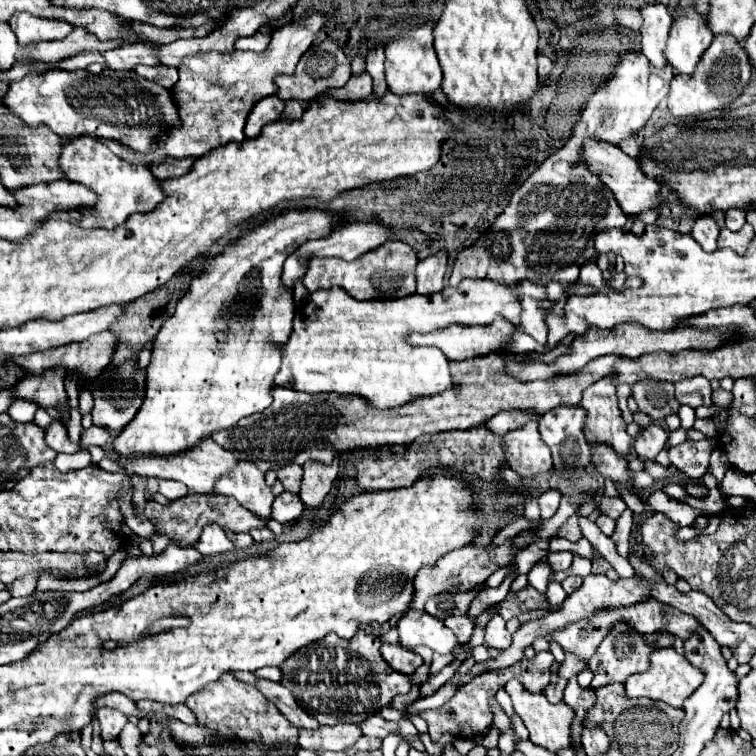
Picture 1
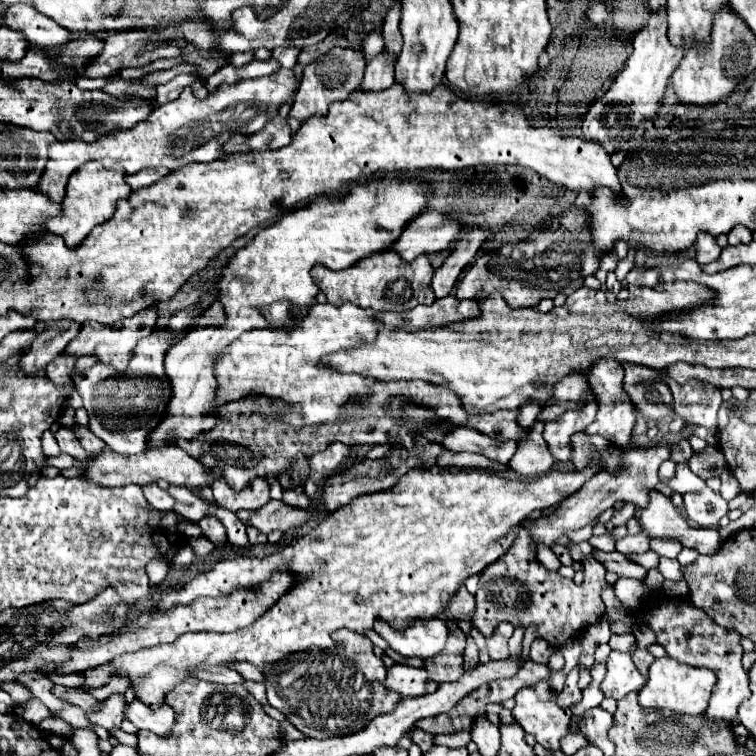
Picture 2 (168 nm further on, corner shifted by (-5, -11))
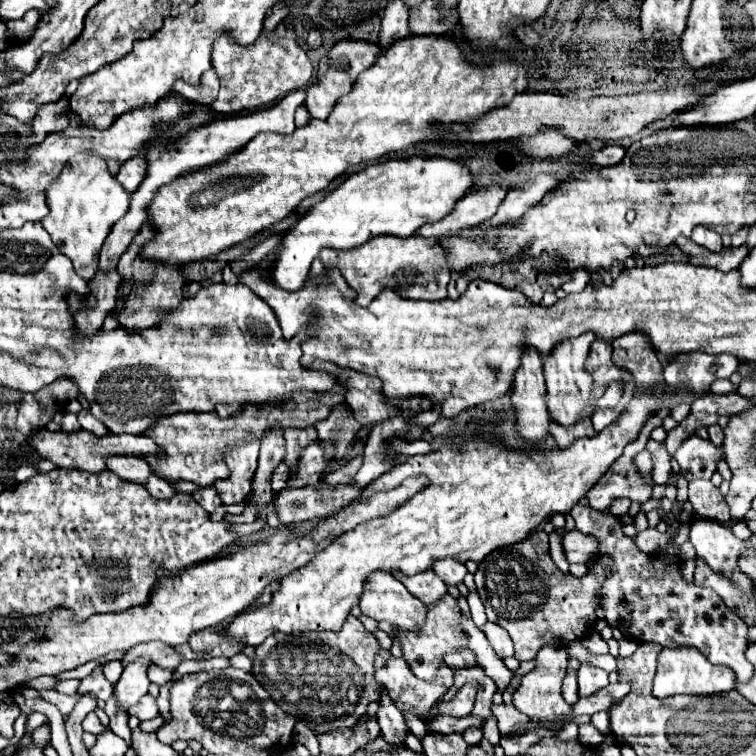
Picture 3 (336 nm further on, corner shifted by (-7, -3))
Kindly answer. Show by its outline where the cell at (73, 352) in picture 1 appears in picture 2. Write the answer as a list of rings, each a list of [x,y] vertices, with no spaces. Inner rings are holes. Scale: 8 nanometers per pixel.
[[[149,307],[129,319],[121,319],[113,325],[101,325],[101,323],[83,323],[79,335],[63,349],[63,355],[67,357],[85,357],[85,355],[91,355],[97,359],[97,363],[103,363],[103,365],[109,365],[117,371],[123,371],[129,363],[129,359],[133,357],[133,349],[137,347],[139,339],[147,337],[153,327],[155,327],[155,319],[157,319],[157,313],[155,313],[155,307]]]

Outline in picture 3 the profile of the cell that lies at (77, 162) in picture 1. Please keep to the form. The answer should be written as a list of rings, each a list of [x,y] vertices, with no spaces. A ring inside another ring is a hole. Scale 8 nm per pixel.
[[[79,155],[79,159],[63,169],[63,173],[47,185],[49,215],[41,221],[63,255],[73,261],[75,273],[91,281],[97,273],[99,251],[115,221],[127,213],[129,193],[109,175],[107,165],[97,155]]]

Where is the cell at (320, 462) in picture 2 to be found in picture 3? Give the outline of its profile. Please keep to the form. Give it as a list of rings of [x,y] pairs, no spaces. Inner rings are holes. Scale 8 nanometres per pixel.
[[[343,401],[331,409],[329,417],[317,421],[315,429],[319,433],[319,441],[331,441],[337,447],[335,459],[343,459],[349,453],[349,447],[355,441],[361,425],[351,417],[351,409]]]

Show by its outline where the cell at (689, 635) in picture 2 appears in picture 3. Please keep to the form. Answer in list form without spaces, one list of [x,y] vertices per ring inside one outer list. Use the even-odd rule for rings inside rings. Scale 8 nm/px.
[[[575,503],[569,511],[575,519],[575,527],[585,535],[597,539],[597,549],[589,557],[587,571],[591,571],[601,557],[609,557],[613,567],[597,595],[601,595],[601,607],[605,609],[605,619],[619,627],[619,631],[635,641],[653,641],[661,647],[697,647],[713,665],[727,665],[735,671],[737,685],[747,683],[753,675],[753,667],[745,657],[747,651],[747,625],[741,617],[725,607],[719,595],[711,589],[699,589],[691,585],[681,575],[679,563],[665,563],[663,555],[643,553],[635,537],[623,533],[623,523],[609,509],[597,511],[589,505]]]

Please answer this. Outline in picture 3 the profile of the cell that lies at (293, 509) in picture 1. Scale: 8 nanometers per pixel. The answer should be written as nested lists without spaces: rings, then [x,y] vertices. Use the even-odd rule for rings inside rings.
[[[311,443],[303,449],[303,455],[299,459],[299,473],[297,479],[289,481],[289,487],[305,487],[315,485],[323,477],[323,471],[329,467],[329,459],[333,457],[333,445],[331,443]]]

